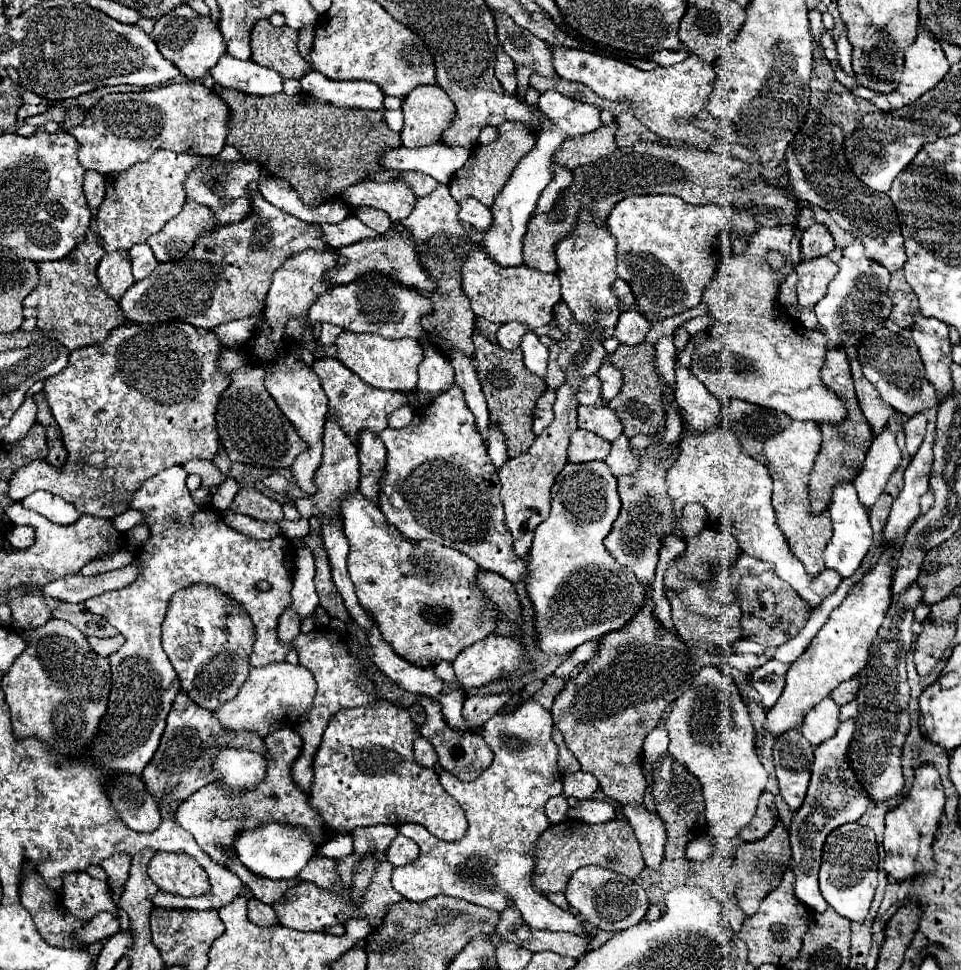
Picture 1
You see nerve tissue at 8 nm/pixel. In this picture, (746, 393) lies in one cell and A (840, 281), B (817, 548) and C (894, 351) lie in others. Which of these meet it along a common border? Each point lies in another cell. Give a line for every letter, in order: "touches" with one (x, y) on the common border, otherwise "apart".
A: touches (824, 337)
B: touches (772, 409)
C: apart

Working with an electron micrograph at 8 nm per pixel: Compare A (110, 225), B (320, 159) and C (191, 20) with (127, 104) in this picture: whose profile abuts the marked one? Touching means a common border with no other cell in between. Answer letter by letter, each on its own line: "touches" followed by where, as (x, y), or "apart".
A: touches (153, 153)
B: touches (226, 117)
C: touches (194, 79)

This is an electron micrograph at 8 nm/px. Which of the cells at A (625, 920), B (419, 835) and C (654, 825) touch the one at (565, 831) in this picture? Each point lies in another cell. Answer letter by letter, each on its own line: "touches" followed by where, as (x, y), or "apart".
A: touches (602, 867)
B: touches (534, 864)
C: touches (637, 840)

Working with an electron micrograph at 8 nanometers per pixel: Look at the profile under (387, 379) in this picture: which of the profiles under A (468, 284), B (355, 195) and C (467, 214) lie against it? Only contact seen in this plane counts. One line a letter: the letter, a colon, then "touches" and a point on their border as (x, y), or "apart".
A: apart
B: apart
C: apart

